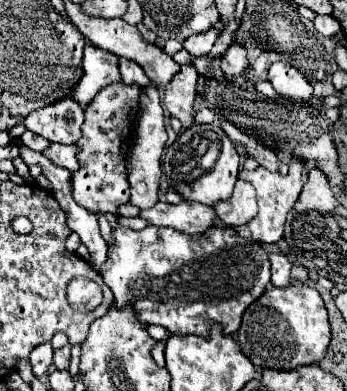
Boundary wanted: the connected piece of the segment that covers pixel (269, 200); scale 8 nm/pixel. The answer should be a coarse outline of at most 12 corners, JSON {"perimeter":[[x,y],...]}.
{"perimeter":[[292,159],[286,177],[262,167],[242,171],[256,187],[252,239],[276,243],[302,191],[304,163]]}

